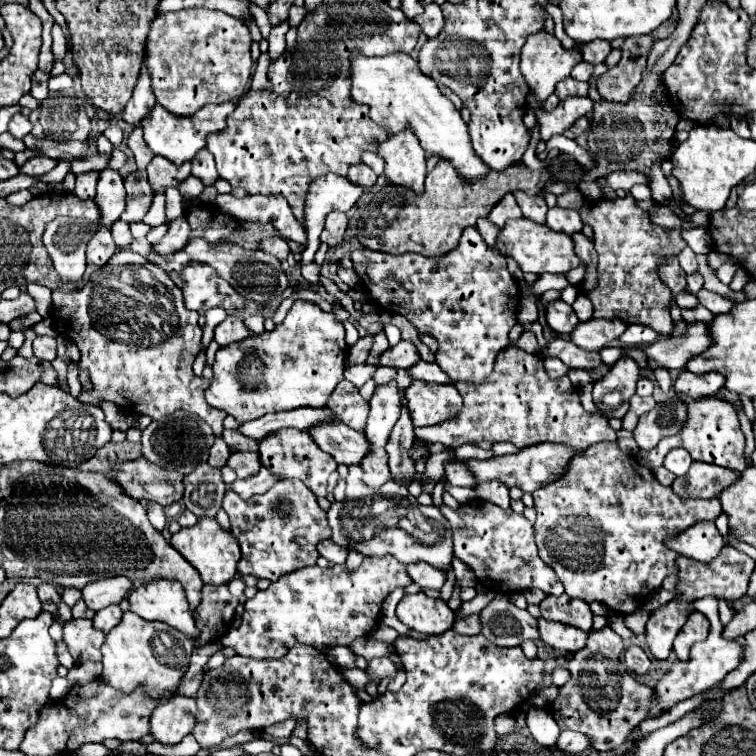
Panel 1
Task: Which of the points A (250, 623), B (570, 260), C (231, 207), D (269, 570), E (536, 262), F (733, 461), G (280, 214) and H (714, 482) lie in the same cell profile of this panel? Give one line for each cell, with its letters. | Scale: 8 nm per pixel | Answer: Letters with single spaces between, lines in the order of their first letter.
A
B E
C G
D
F
H

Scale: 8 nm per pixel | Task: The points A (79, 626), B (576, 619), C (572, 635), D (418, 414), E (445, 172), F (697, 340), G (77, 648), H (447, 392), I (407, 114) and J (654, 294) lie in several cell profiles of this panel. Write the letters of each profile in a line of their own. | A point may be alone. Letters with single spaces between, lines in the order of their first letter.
A G
B
C
D H
E
F
I
J

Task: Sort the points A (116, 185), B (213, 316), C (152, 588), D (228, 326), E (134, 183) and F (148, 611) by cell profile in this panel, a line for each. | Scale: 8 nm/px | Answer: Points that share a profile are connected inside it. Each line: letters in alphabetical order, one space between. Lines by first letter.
A
B
C F
D
E

